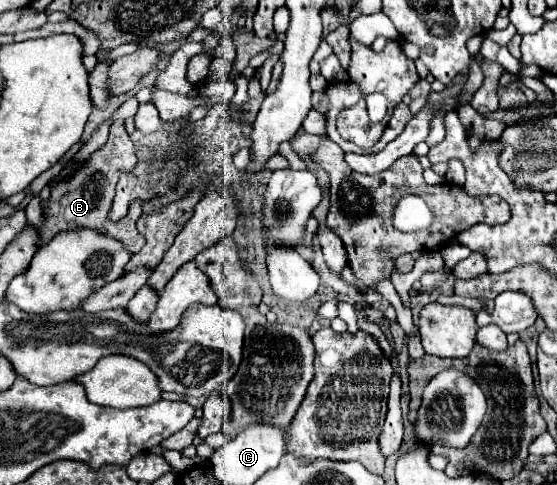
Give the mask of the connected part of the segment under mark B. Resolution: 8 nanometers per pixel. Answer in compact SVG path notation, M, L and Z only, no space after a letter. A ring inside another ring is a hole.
M114 120L110 126L108 142L100 150L96 150L90 156L90 160L70 180L52 186L46 208L42 210L46 224L36 226L38 236L40 236L40 246L50 242L58 232L76 230L76 228L92 228L100 234L108 234L110 238L120 240L130 254L138 252L138 248L142 248L142 236L138 236L136 220L142 214L142 202L132 204L128 216L122 218L120 222L110 222L108 218L108 210L114 200L114 190L118 182L118 172L130 170L134 164L136 164L136 150L134 150L130 136L124 130L124 120Z

